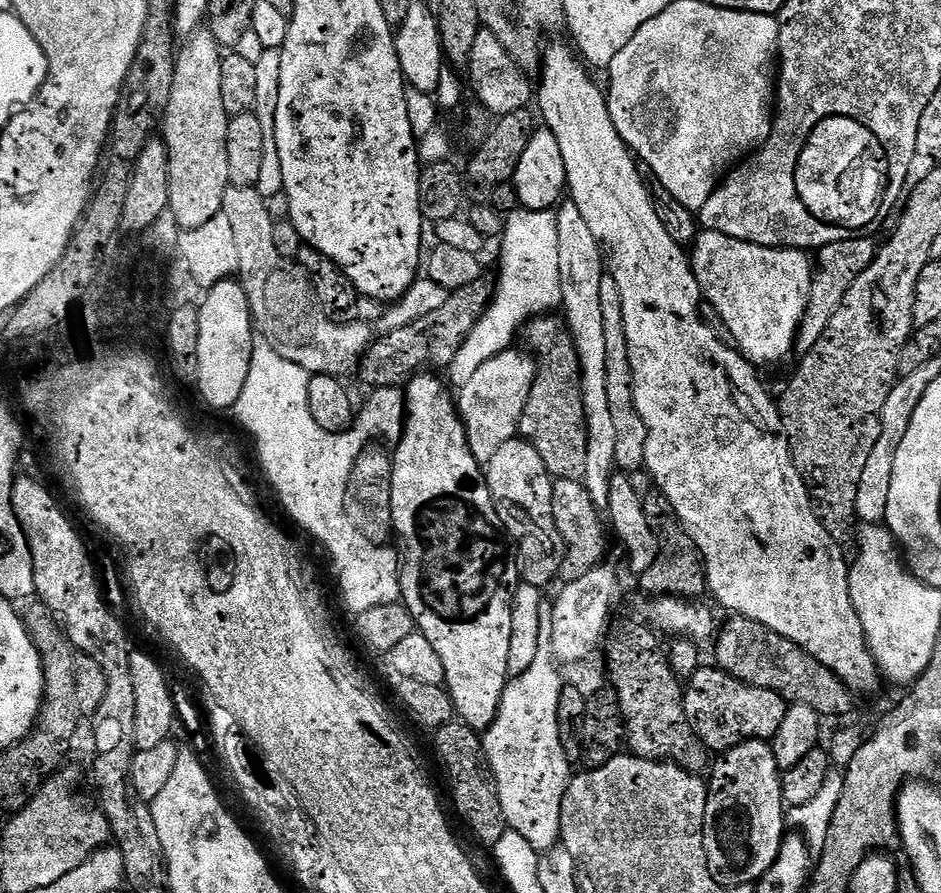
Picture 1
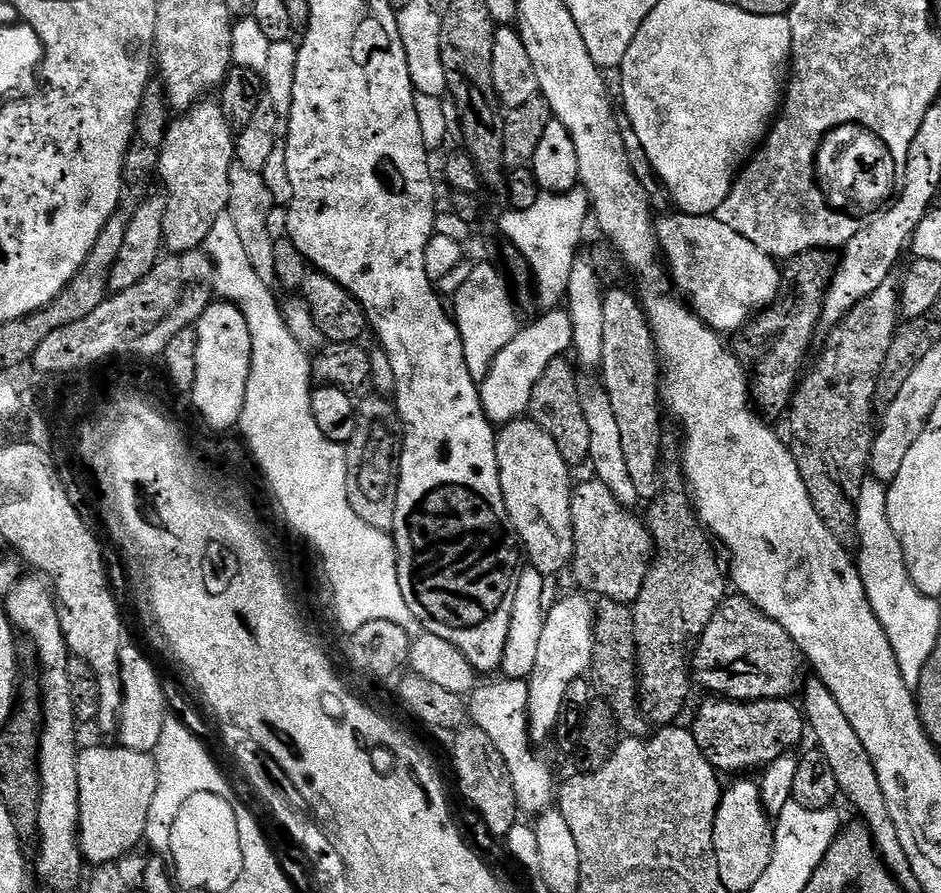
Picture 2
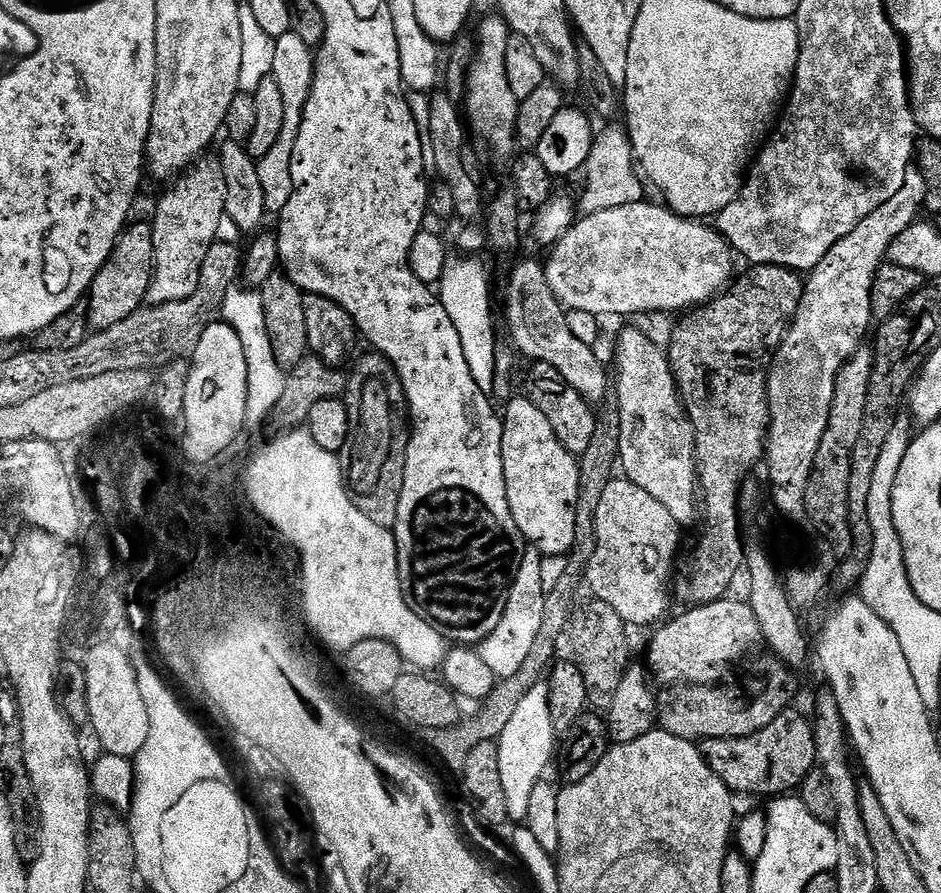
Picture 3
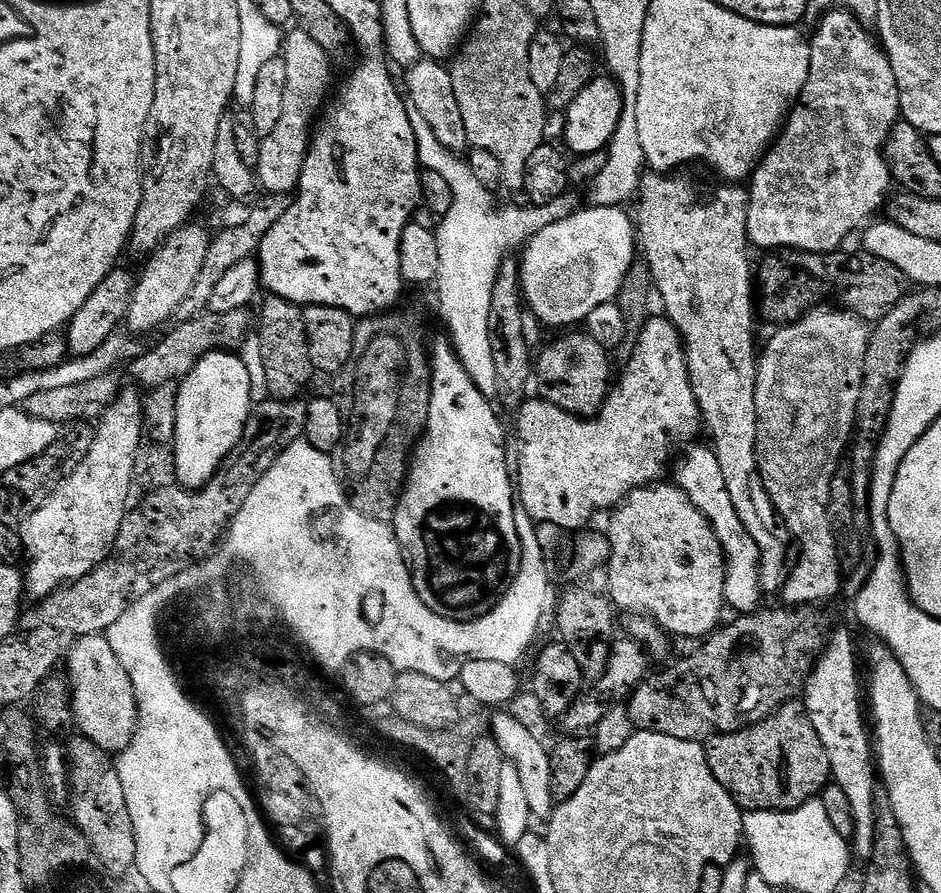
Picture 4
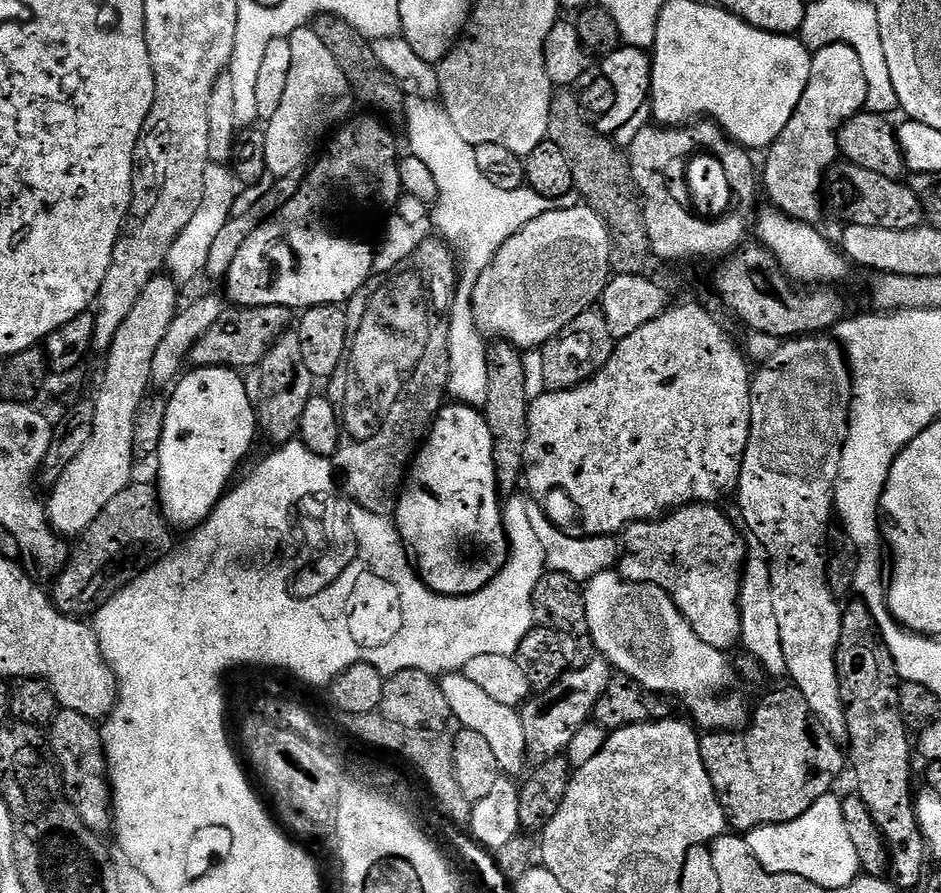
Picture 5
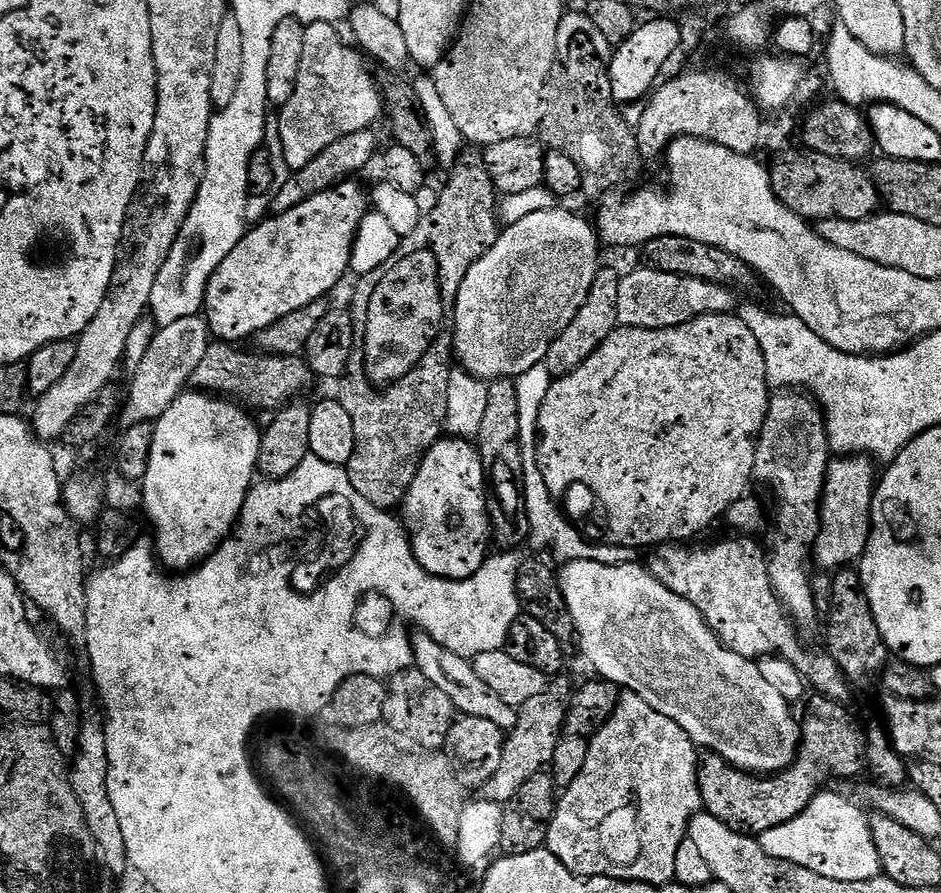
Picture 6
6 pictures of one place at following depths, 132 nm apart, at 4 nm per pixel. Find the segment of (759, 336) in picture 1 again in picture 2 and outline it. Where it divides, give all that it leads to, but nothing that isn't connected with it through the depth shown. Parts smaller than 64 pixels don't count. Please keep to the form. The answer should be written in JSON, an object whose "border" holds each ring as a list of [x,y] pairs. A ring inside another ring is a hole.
{"border":[[[675,214],[668,216],[664,221],[655,225],[656,241],[663,259],[666,261],[670,280],[685,292],[692,296],[690,307],[692,311],[717,334],[735,334],[757,315],[761,310],[769,307],[772,300],[780,292],[780,268],[773,257],[758,250],[756,246],[734,230],[726,226],[716,215],[710,216],[686,216]]]}

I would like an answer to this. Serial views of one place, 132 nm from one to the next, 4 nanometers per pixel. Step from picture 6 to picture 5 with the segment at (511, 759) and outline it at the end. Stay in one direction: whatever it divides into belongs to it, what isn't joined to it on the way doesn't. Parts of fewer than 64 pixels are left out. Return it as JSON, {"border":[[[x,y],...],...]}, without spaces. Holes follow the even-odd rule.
{"border":[[[603,658],[595,659],[581,668],[573,667],[565,672],[554,686],[533,695],[530,702],[519,709],[522,730],[526,730],[528,754],[533,761],[543,762],[565,755],[574,734],[578,734],[578,730],[582,730],[582,726],[593,719],[602,694],[606,694],[614,678],[612,665]]]}

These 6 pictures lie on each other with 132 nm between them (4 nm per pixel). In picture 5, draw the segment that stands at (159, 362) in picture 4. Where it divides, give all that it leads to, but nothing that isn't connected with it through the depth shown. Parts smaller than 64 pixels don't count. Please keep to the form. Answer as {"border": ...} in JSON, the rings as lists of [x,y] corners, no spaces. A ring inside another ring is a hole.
{"border":[[[286,306],[233,307],[225,311],[219,322],[210,327],[210,330],[194,345],[190,357],[191,363],[198,368],[255,369],[264,361],[266,354],[278,340],[290,331],[293,324],[293,309]]]}

